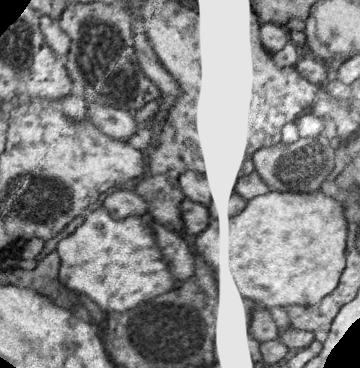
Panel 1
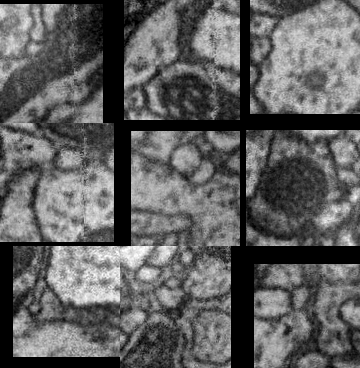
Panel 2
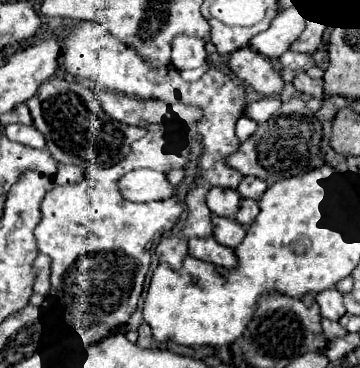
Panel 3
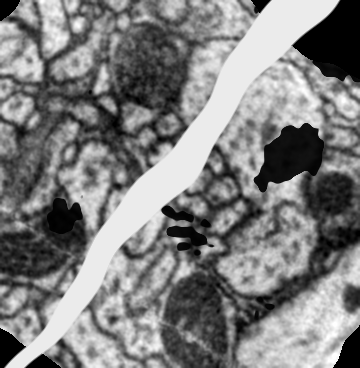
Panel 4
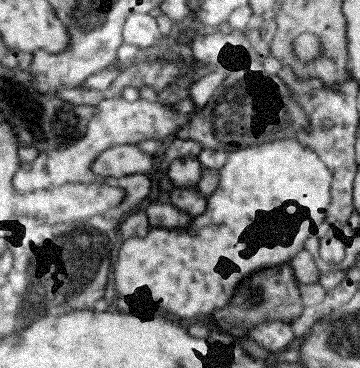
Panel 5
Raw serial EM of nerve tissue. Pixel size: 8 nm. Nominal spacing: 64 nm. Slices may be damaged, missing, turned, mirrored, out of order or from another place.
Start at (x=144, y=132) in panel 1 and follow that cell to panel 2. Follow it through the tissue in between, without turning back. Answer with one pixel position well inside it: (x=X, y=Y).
(x=300, y=297)

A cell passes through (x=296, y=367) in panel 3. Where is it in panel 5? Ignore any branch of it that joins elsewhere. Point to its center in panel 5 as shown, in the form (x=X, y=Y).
(x=277, y=336)

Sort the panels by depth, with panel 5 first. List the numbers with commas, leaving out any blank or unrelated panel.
5, 4, 3, 2, 1

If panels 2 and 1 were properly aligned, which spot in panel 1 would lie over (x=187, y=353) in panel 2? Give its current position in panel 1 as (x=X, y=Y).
(x=334, y=184)

